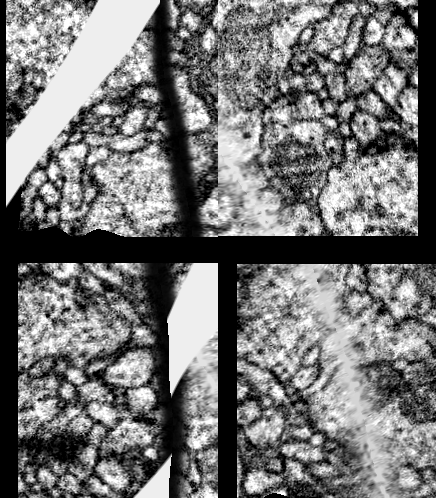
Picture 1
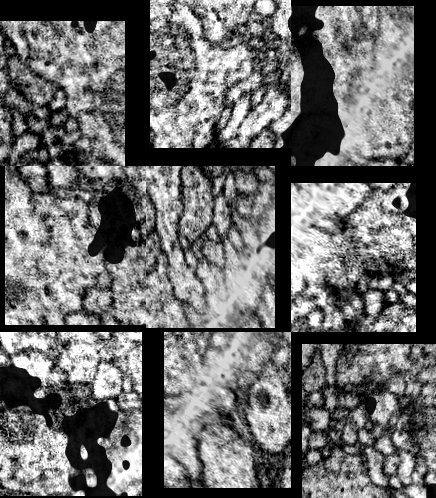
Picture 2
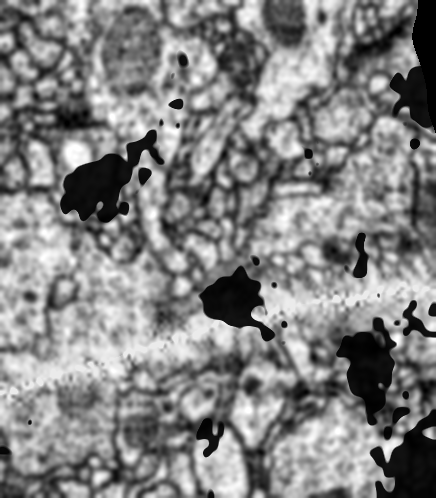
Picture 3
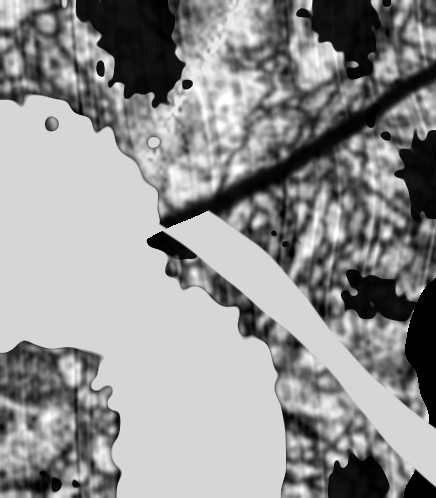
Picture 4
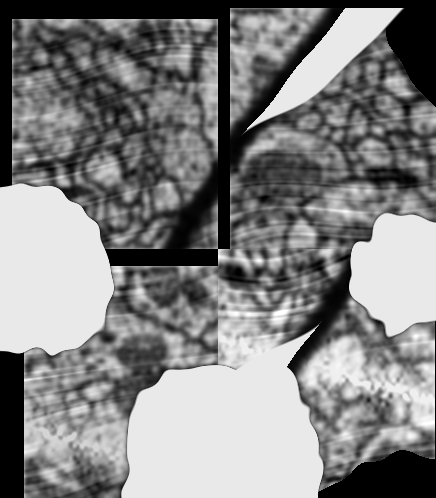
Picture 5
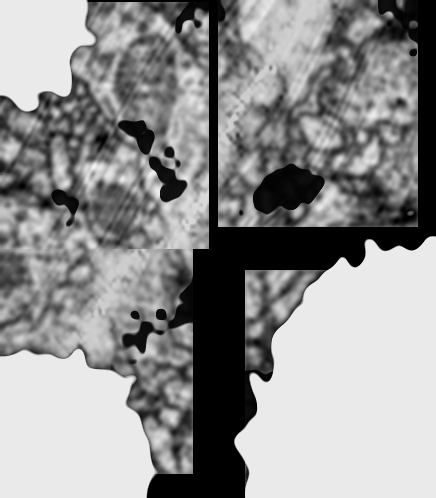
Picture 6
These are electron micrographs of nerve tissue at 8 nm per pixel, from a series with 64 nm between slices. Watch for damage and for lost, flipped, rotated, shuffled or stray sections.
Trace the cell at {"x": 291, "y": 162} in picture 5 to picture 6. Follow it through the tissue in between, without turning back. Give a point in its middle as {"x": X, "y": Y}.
{"x": 107, "y": 178}

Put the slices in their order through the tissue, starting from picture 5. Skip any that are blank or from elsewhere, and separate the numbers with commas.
5, 4, 1, 6, 2, 3

